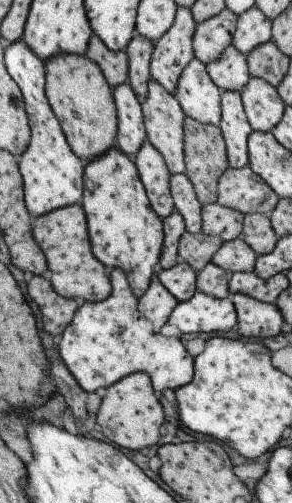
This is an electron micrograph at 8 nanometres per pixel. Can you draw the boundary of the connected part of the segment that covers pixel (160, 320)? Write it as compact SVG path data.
M157 273L151 278L149 287L144 291L143 296L138 299L138 308L143 317L154 323L156 332L168 322L171 312L178 304L178 299L165 289Z

